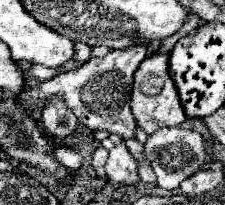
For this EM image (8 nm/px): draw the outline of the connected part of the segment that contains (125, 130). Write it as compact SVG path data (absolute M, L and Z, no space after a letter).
M138 45L132 49L116 49L110 51L104 57L92 57L84 65L60 73L48 81L42 81L34 87L24 87L18 93L18 105L26 111L34 111L36 107L44 107L46 99L54 99L54 95L60 95L66 99L66 105L82 125L88 129L106 129L108 133L116 133L122 139L134 139L136 137L136 121L130 111L130 93L132 93L132 81L134 71L138 69L140 61L146 57L146 45Z

